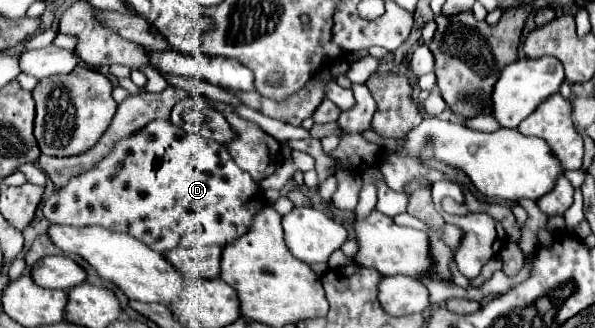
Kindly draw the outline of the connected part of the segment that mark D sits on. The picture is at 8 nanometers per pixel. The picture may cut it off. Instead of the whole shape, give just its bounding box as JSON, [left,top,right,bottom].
[43,120,265,254]

